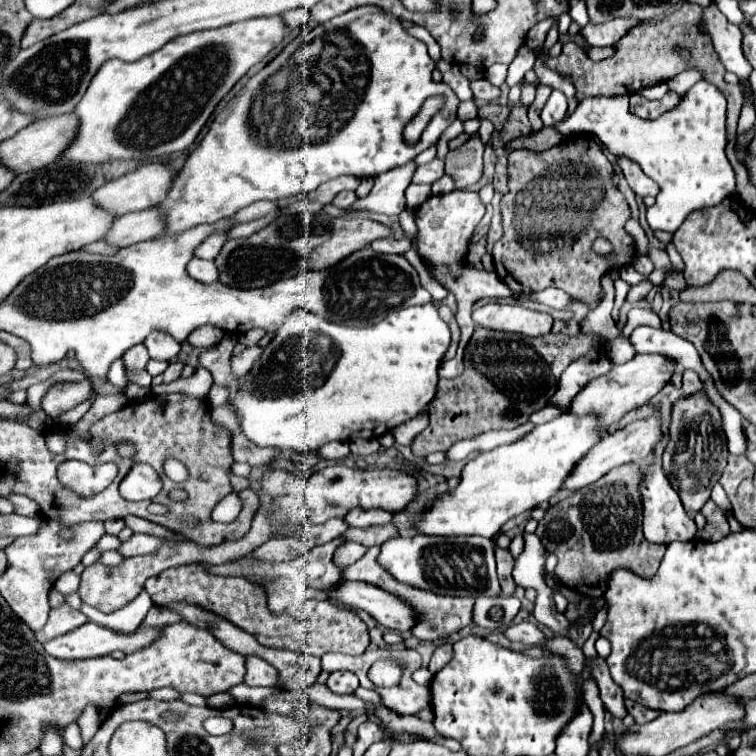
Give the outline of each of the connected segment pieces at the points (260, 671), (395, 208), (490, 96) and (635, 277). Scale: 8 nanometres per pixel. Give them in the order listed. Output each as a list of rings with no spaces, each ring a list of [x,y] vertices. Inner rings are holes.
[[[249,656],[245,664],[247,664],[245,684],[249,684],[249,686],[277,686],[279,674],[271,664],[267,664],[265,660],[261,660],[257,656]]]
[[[407,162],[403,166],[397,166],[393,170],[375,176],[375,186],[369,192],[369,196],[359,198],[349,210],[341,210],[335,206],[325,206],[325,210],[331,216],[343,216],[351,210],[371,210],[389,216],[401,214],[405,210],[405,190],[411,184],[415,168],[417,168],[415,162]]]
[[[479,78],[479,80],[471,82],[471,90],[473,90],[473,98],[475,98],[475,100],[495,102],[495,100],[501,96],[501,90],[495,88],[491,82],[487,82],[485,78]]]
[[[626,266],[619,270],[621,279],[626,281],[630,285],[637,285],[645,279],[640,273],[638,273],[633,266]]]

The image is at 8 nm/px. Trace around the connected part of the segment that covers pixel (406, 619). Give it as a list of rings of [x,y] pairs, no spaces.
[[[343,578],[335,584],[335,588],[325,590],[325,594],[347,606],[369,612],[379,624],[395,630],[397,634],[407,634],[411,630],[411,624],[415,624],[413,612],[407,608],[407,604],[403,604],[403,600],[395,600],[395,596],[371,584]]]

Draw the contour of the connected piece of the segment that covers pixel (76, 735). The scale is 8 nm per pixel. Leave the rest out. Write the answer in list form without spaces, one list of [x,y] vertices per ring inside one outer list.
[[[71,723],[65,728],[63,733],[64,742],[73,750],[80,750],[83,747],[83,740],[79,725]]]

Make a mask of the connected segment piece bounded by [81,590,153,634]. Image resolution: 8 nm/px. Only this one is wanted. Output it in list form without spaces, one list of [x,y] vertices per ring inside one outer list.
[[[143,590],[133,602],[129,602],[127,606],[123,606],[111,614],[103,614],[87,604],[83,604],[81,610],[89,616],[91,622],[101,624],[109,630],[119,630],[125,634],[125,632],[135,632],[135,628],[143,622],[143,618],[147,616],[147,610],[151,606],[153,606],[153,602],[151,602],[151,598],[147,598],[147,592]]]

